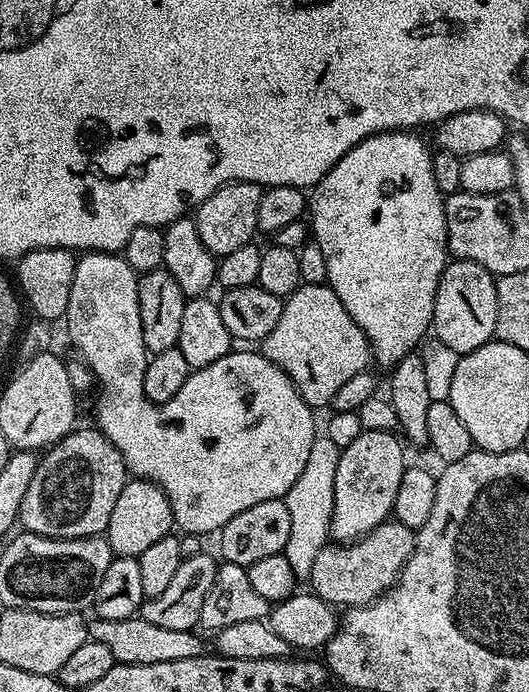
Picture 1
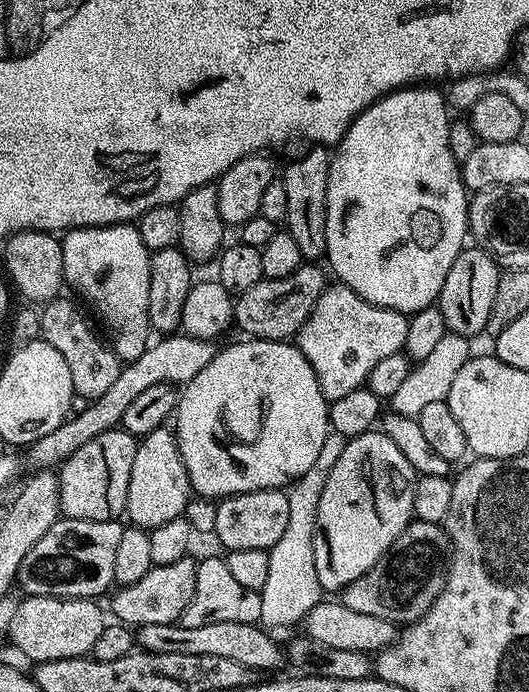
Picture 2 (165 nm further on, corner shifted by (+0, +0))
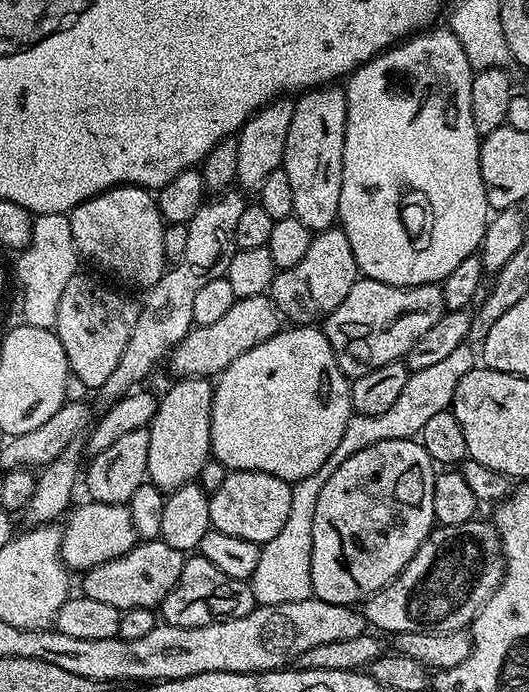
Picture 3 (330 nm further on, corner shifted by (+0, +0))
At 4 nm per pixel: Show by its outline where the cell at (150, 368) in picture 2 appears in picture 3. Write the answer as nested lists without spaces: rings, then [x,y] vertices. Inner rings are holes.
[[[271,295],[255,296],[245,300],[237,300],[226,315],[218,318],[218,322],[210,322],[210,326],[195,325],[170,353],[173,377],[216,378],[234,362],[234,358],[242,358],[246,350],[254,350],[266,338],[274,338],[282,330],[282,317]]]

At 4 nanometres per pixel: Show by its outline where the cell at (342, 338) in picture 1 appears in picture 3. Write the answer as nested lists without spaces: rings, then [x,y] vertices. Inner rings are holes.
[[[357,278],[354,286],[350,286],[350,294],[334,306],[334,310],[323,321],[322,331],[334,350],[334,358],[344,375],[355,378],[362,374],[370,374],[370,370],[378,370],[378,366],[386,366],[395,360],[403,361],[408,355],[410,346],[430,330],[444,317],[444,289],[440,284],[423,284],[413,288],[390,286],[386,282],[378,282],[367,278]]]

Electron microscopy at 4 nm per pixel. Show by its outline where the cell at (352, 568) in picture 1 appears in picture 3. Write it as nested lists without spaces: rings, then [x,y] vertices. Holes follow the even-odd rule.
[[[473,518],[465,524],[442,524],[433,527],[422,546],[406,562],[406,566],[382,590],[363,601],[364,619],[381,633],[389,632],[459,632],[471,625],[480,608],[494,594],[504,575],[506,561],[500,543],[500,536],[491,523]]]

